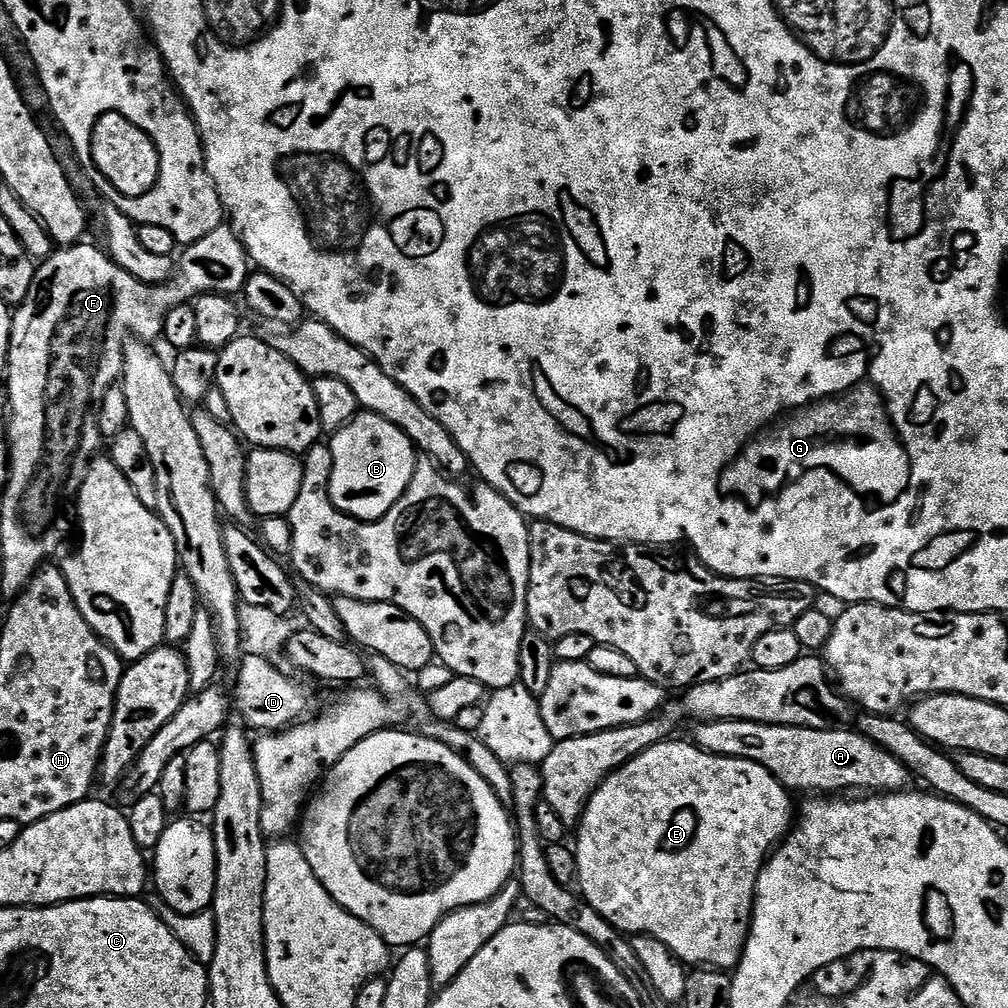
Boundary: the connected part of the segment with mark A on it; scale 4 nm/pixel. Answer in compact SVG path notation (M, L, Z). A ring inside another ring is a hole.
M710 720L707 722L700 722L695 725L696 737L694 743L697 748L703 748L705 752L712 752L716 756L732 756L736 760L749 760L755 764L760 764L766 770L770 770L770 774L775 780L780 781L785 788L795 790L797 788L800 792L808 792L804 794L844 794L847 788L864 788L860 790L871 790L876 794L883 794L885 792L902 792L909 787L910 773L908 768L898 762L898 758L894 758L894 754L890 754L886 750L882 750L882 746L878 746L870 738L866 738L858 730L852 732L836 732L832 728L795 728L794 726L778 726L777 724L759 724L758 722L746 722L745 720Z

